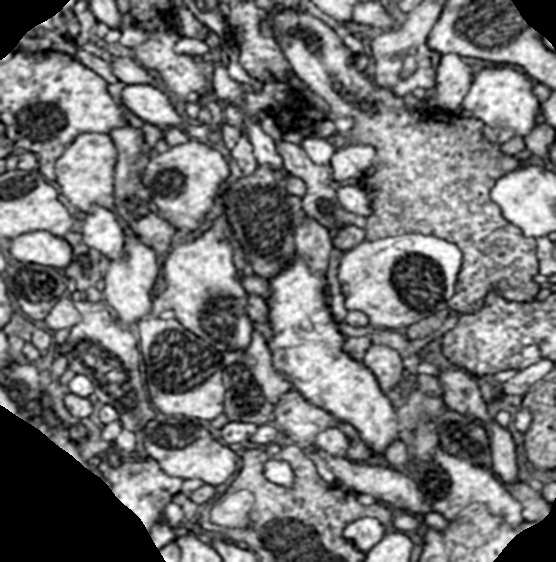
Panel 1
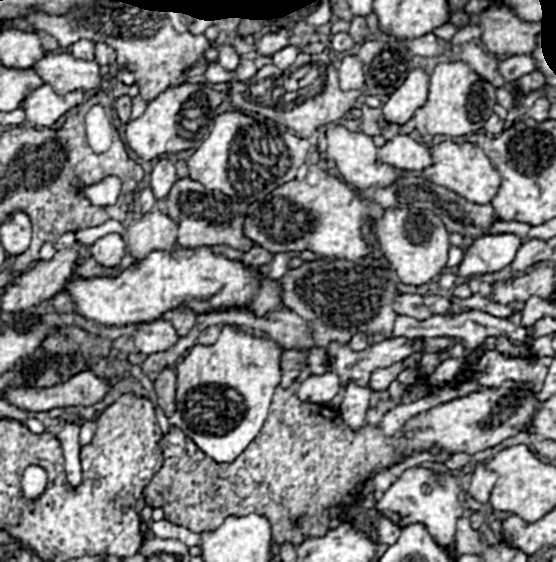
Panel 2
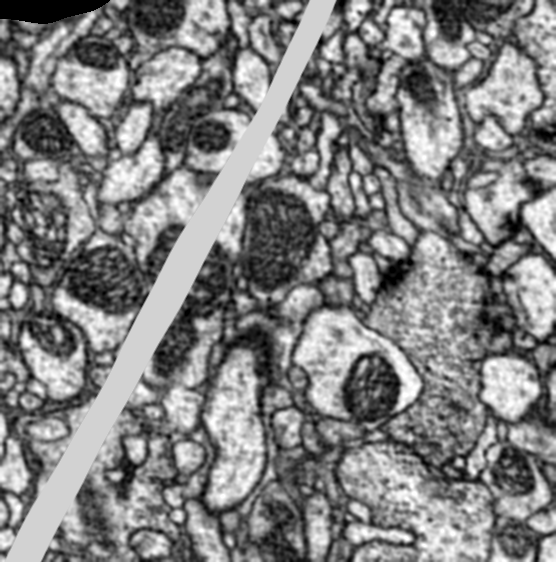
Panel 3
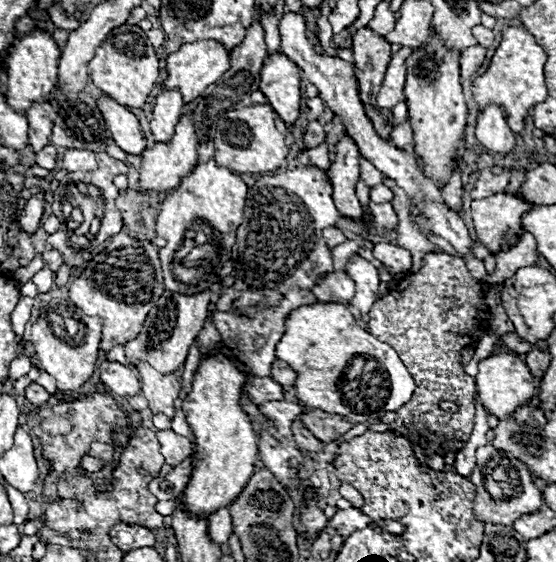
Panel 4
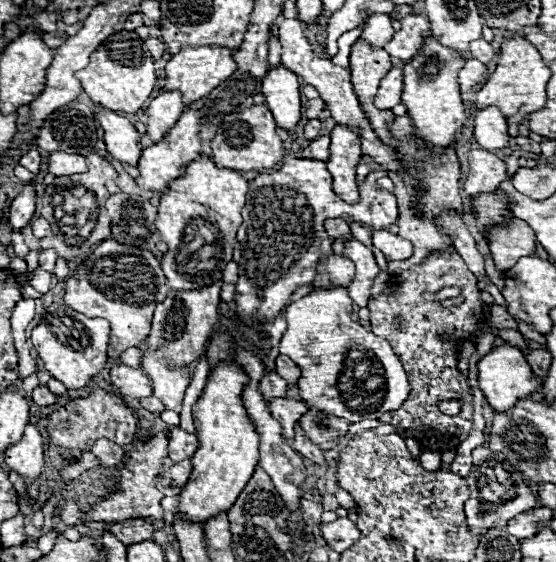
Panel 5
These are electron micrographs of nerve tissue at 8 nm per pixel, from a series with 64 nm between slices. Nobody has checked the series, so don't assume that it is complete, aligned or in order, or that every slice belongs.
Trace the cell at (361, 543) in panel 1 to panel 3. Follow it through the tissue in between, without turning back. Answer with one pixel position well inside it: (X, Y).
(149, 544)

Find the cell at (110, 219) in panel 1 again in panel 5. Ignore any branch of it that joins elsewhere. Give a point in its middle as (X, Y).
(165, 112)

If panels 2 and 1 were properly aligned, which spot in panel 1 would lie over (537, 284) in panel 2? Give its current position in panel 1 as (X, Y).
(163, 55)

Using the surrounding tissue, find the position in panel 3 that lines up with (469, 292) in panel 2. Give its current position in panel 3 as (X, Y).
(302, 110)

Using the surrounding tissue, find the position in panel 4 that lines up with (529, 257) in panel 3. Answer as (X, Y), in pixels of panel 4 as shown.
(530, 269)

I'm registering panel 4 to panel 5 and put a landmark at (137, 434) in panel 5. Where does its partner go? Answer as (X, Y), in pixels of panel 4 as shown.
(130, 437)

